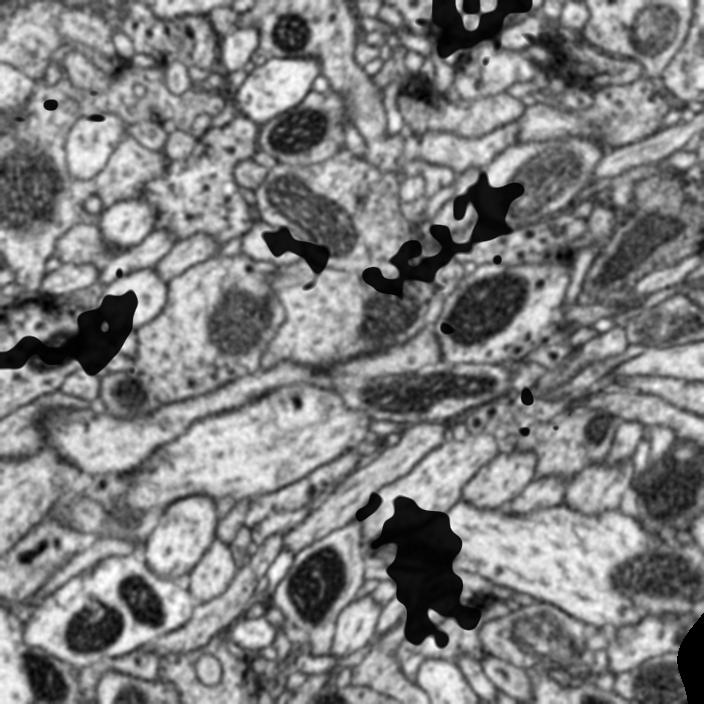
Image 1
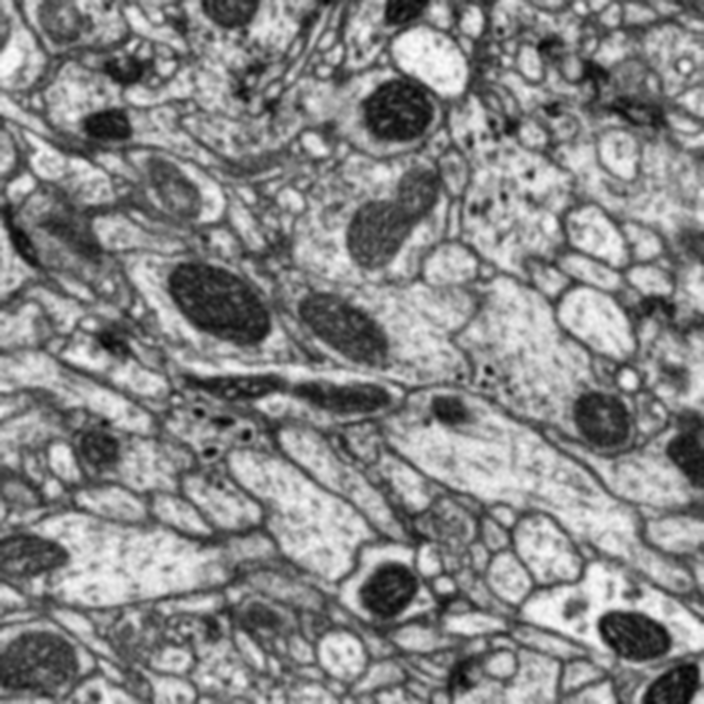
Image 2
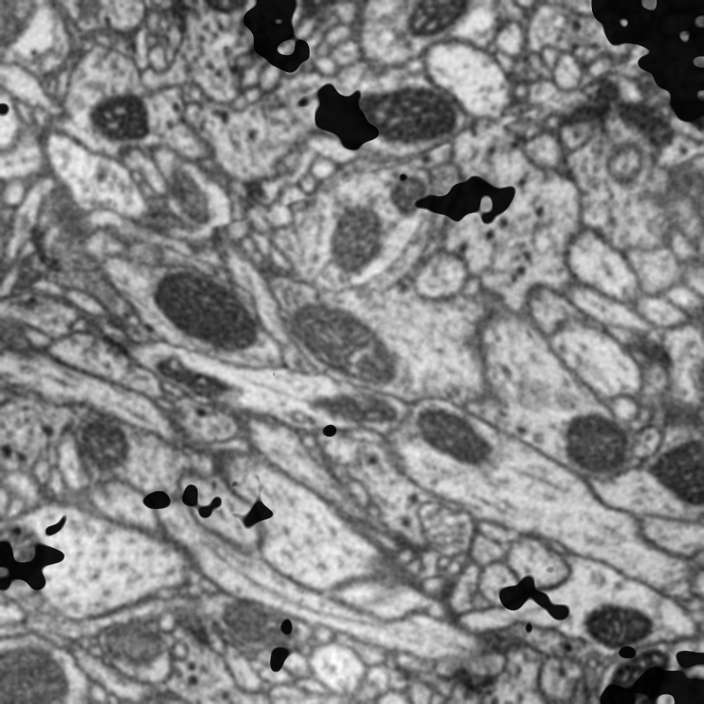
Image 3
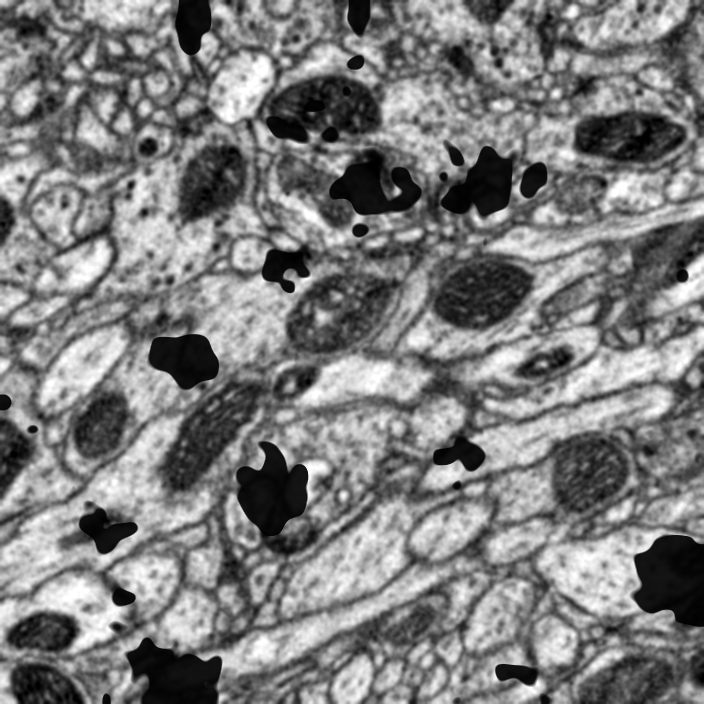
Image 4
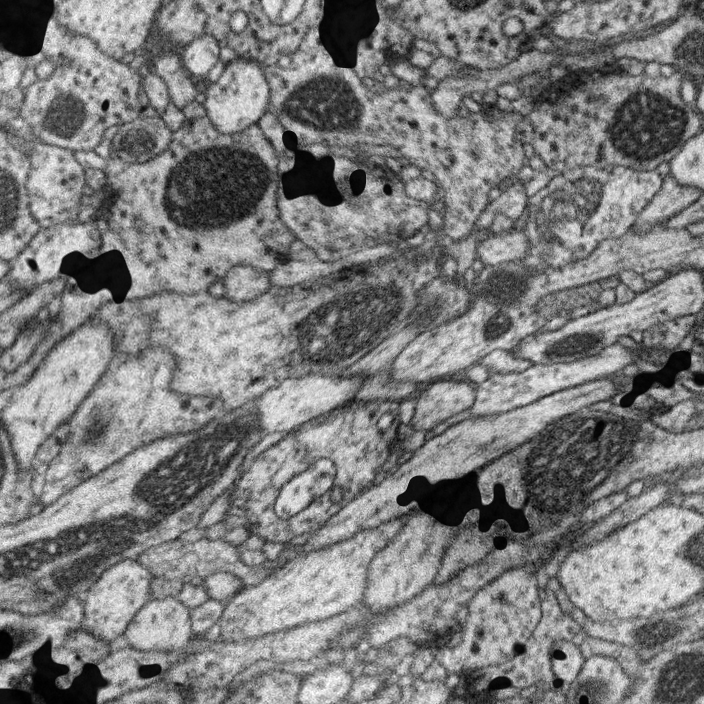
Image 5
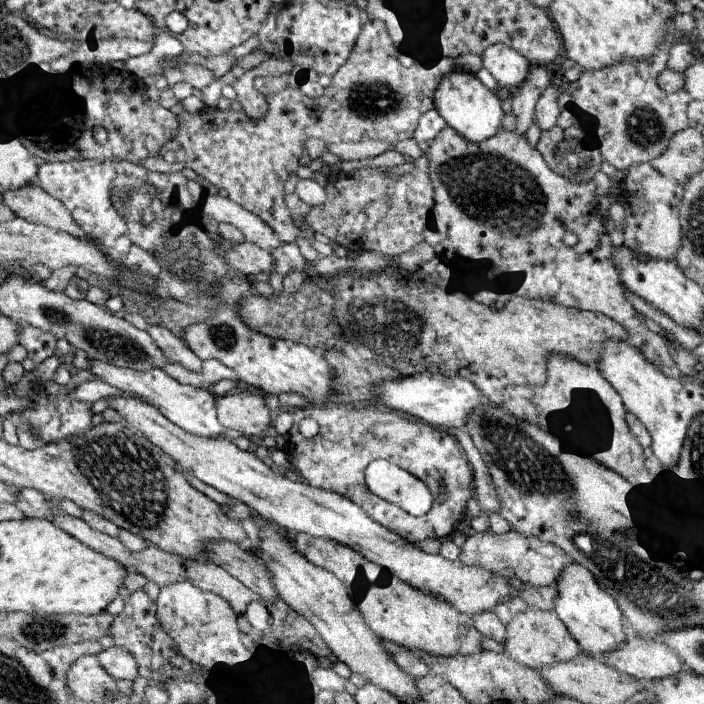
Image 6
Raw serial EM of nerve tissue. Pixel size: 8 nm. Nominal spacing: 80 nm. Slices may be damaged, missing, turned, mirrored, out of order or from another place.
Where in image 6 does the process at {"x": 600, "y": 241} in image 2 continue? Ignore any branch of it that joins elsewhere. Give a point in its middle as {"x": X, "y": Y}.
{"x": 659, "y": 283}

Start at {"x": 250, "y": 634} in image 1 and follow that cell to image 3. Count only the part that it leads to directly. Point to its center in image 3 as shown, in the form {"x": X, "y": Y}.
{"x": 591, "y": 603}

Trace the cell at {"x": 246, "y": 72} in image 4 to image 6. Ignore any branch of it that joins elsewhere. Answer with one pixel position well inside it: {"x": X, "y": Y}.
{"x": 473, "y": 113}

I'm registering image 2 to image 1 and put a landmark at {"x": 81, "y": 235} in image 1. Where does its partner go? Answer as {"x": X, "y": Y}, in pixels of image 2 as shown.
{"x": 625, "y": 231}

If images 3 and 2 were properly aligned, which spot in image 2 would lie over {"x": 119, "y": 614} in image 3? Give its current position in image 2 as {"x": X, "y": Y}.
{"x": 133, "y": 607}

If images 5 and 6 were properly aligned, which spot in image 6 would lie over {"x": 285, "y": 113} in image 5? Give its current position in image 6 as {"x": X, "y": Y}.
{"x": 413, "y": 112}

